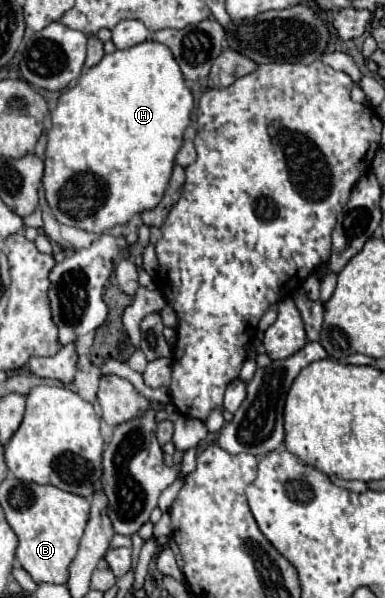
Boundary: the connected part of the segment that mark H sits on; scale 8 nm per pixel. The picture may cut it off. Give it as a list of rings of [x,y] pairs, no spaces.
[[[149,40],[127,50],[105,54],[99,64],[81,74],[73,88],[59,96],[57,108],[51,112],[43,188],[55,220],[65,226],[101,234],[117,224],[127,224],[143,210],[155,208],[169,184],[175,154],[181,148],[187,122],[191,122],[191,110],[193,94],[185,86],[183,74],[167,46]]]

